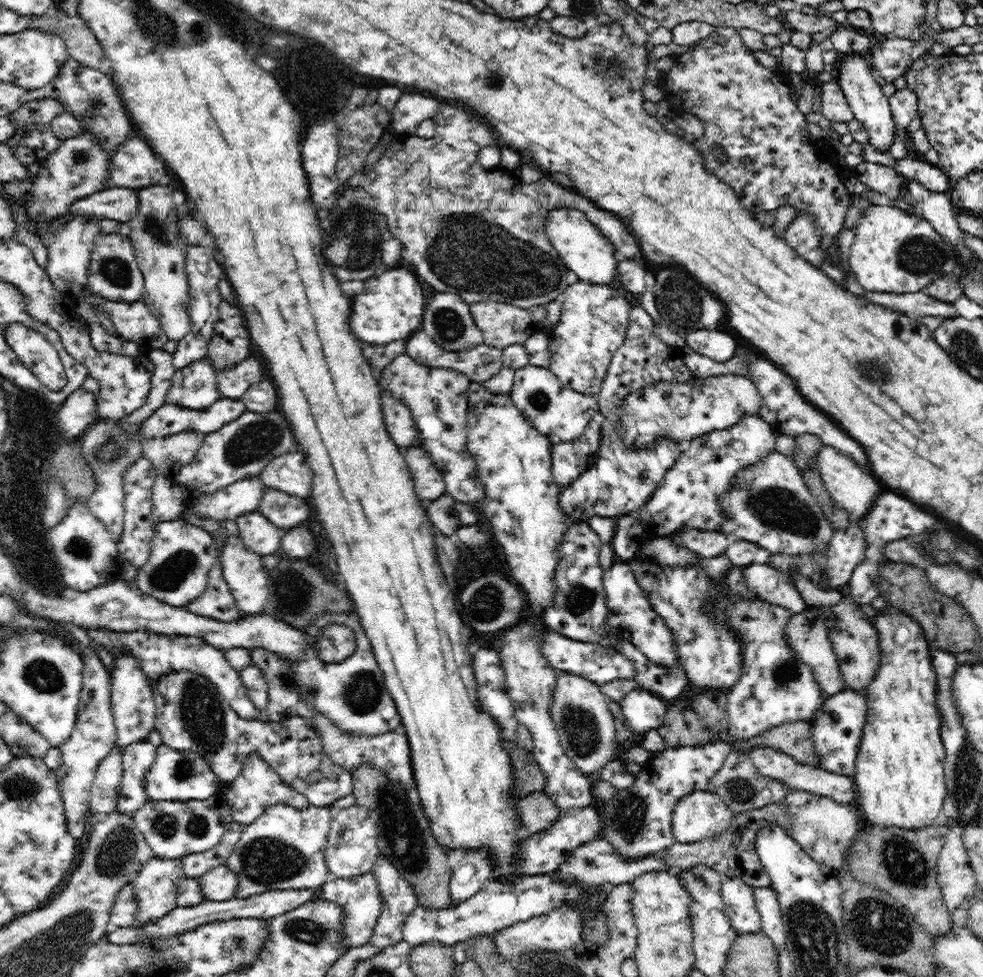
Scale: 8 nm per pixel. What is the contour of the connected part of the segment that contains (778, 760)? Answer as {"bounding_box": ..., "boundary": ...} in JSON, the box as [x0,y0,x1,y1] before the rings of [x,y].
{"bounding_box":[748,747,856,804],"boundary":[[[754,747],[748,752],[752,764],[760,775],[770,777],[776,781],[782,781],[790,790],[806,791],[822,797],[830,797],[832,800],[842,804],[851,804],[856,794],[854,781],[848,776],[834,774],[822,768],[811,767],[803,762],[799,763],[790,755],[770,747]]]}

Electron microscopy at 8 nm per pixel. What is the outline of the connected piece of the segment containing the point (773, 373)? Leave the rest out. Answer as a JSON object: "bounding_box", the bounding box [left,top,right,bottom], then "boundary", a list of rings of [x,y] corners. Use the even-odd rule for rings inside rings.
{"bounding_box":[746,356,870,471],"boundary":[[[756,356],[746,358],[746,369],[748,369],[748,378],[756,385],[762,397],[762,406],[758,413],[772,427],[774,434],[784,434],[794,438],[802,434],[818,436],[823,445],[836,448],[840,453],[860,464],[862,469],[870,471],[870,460],[866,457],[863,448],[837,427],[825,413],[806,401],[798,392],[796,383],[786,372],[766,358],[760,360]]]}

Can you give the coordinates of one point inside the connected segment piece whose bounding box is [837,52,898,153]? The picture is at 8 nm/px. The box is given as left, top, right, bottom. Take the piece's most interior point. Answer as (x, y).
(869, 105)

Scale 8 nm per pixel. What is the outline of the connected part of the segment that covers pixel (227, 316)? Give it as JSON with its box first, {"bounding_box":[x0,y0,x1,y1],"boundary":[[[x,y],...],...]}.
{"bounding_box":[207,299,250,370],"boundary":[[[223,299],[212,338],[208,342],[207,357],[210,363],[218,370],[235,367],[241,360],[250,357],[250,339],[245,318],[238,306],[230,305]]]}

